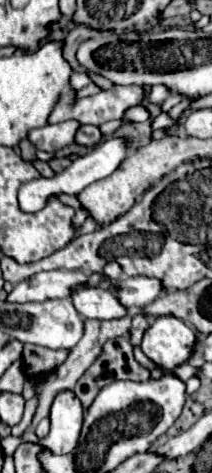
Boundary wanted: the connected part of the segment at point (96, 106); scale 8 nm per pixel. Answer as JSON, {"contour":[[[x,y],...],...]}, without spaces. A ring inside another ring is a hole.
{"contour":[[[115,86],[111,90],[101,90],[95,96],[75,100],[73,92],[65,92],[61,100],[57,102],[57,108],[53,108],[49,122],[65,122],[69,118],[79,120],[81,124],[103,124],[107,120],[121,120],[123,112],[129,106],[137,106],[143,100],[141,88],[121,88]]]}

